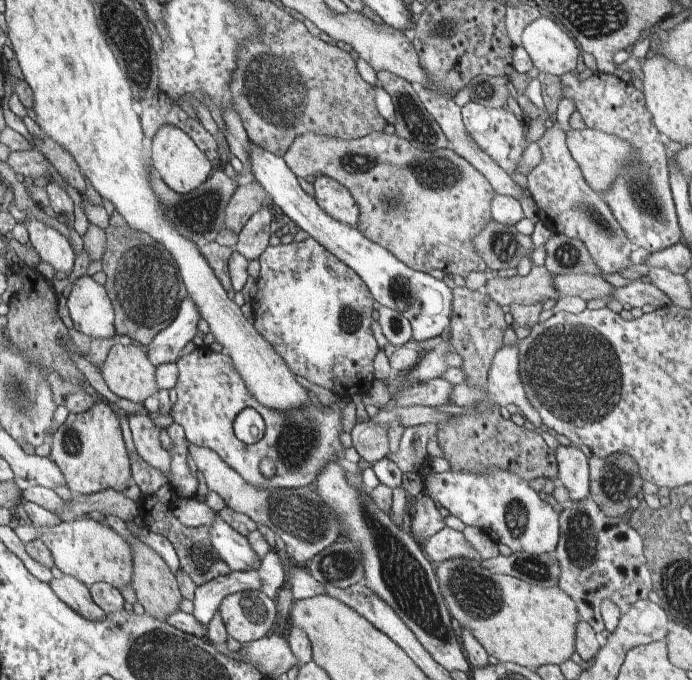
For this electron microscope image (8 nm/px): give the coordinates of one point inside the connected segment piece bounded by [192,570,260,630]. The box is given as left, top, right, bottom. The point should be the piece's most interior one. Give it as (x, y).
(207, 598)

